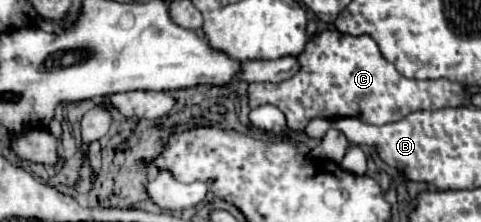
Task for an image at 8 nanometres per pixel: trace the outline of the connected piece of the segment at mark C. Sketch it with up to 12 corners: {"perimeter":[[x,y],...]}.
{"perimeter":[[325,30],[279,84],[249,84],[293,132],[313,118],[397,122],[465,104],[445,78],[409,80],[371,36]]}

